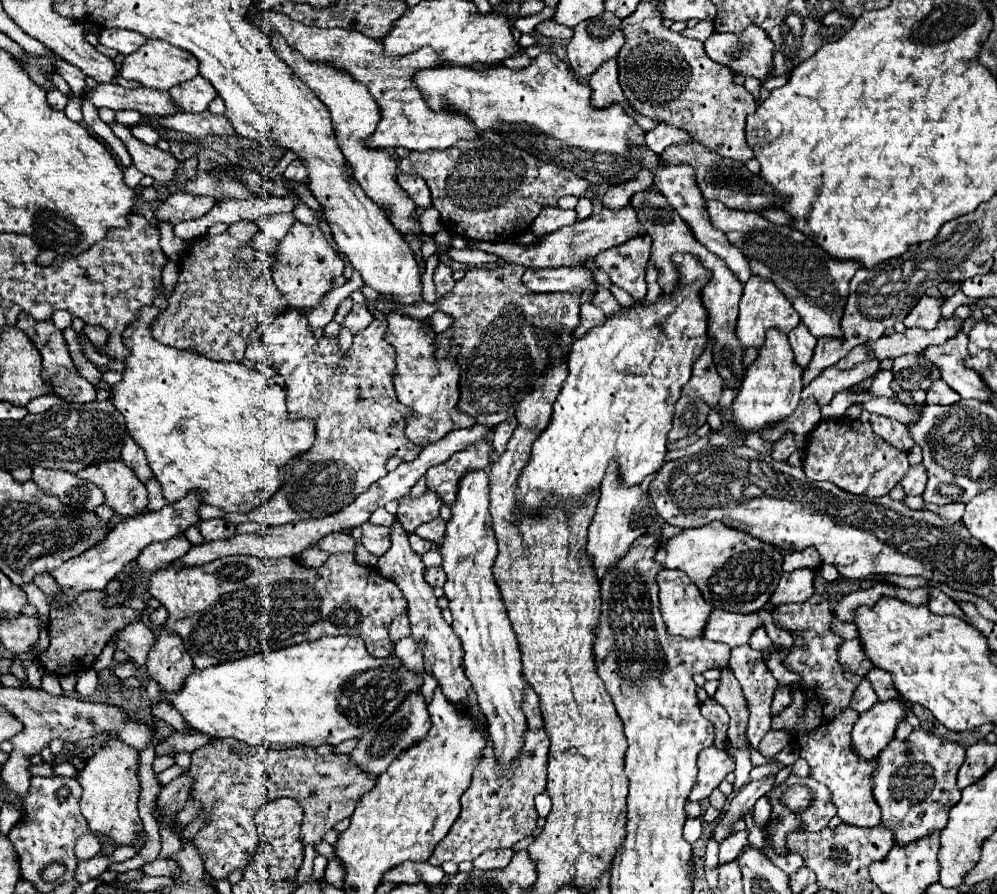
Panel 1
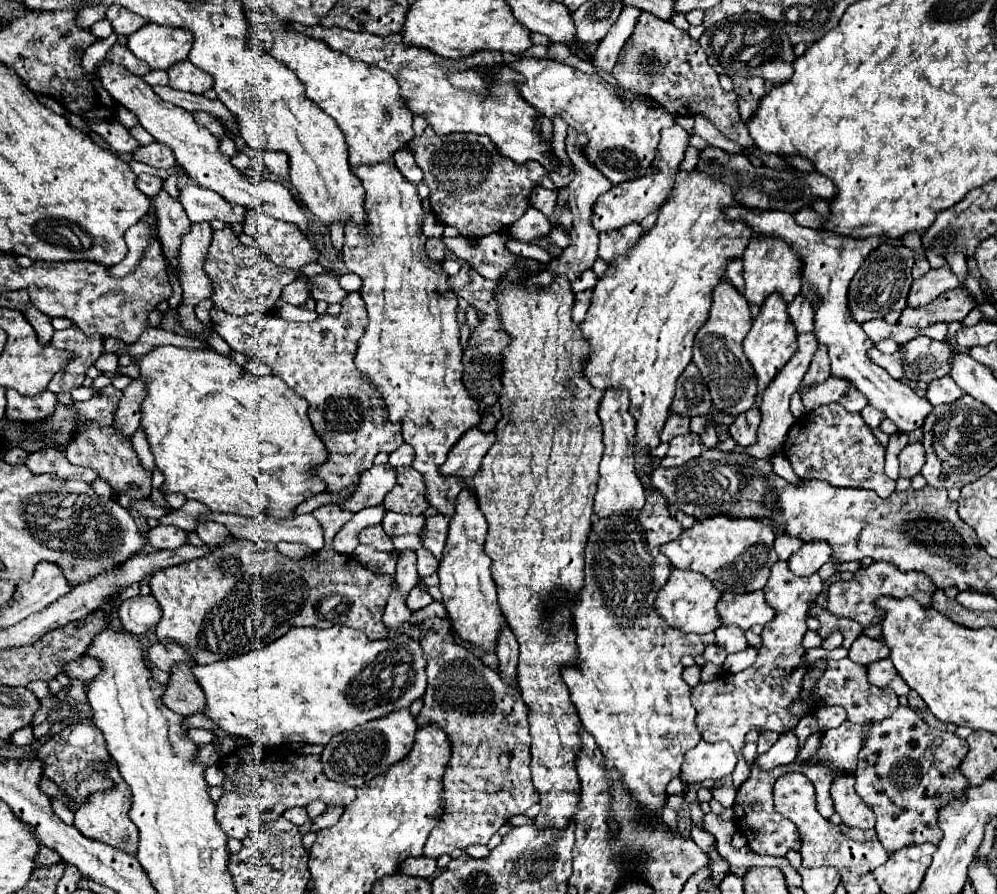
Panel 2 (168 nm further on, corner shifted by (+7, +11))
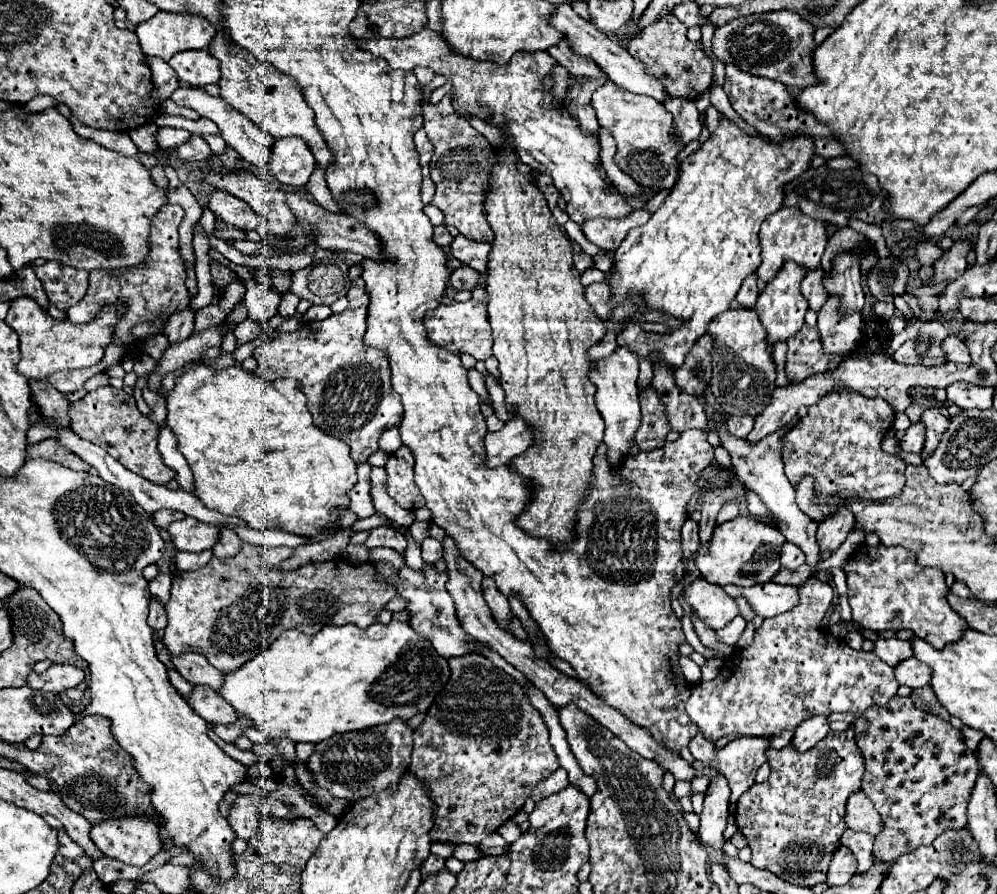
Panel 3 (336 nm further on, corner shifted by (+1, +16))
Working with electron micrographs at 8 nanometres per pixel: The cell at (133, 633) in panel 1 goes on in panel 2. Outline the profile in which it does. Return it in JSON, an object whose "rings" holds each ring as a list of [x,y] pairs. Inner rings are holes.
{"rings":[[[151,643],[149,645],[149,661],[159,667],[161,671],[169,671],[173,663],[179,663],[179,661],[191,661],[189,653],[177,645],[177,643]]]}

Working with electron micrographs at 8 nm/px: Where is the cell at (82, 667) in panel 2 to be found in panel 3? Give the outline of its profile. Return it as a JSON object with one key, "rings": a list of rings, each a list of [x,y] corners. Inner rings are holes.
{"rings":[[[53,664],[47,672],[29,672],[27,676],[27,686],[35,690],[47,690],[61,694],[67,688],[75,688],[83,680],[83,670],[77,666],[65,666],[65,664]]]}

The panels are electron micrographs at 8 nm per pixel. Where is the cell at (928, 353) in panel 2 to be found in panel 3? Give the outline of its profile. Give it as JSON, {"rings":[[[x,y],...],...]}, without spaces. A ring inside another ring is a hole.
{"rings":[[[949,336],[943,342],[943,350],[945,350],[949,362],[969,362],[971,360],[971,356],[967,352],[967,346],[963,344],[963,340],[959,336]]]}

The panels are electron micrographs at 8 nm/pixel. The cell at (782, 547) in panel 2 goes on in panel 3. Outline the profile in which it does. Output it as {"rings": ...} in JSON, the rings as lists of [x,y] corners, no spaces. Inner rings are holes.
{"rings":[[[785,542],[783,548],[781,548],[781,566],[789,568],[789,570],[795,570],[799,568],[801,564],[805,564],[805,554],[791,542]]]}

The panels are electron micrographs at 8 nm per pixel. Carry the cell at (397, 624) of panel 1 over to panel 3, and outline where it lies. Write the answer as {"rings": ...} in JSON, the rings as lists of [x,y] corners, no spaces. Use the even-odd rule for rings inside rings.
{"rings":[[[415,522],[411,524],[411,536],[415,538],[415,542],[423,542],[429,536],[429,522]]]}

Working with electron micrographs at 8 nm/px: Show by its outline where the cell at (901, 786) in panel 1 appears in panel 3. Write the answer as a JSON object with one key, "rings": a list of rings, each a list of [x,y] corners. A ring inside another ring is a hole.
{"rings":[[[895,696],[895,700],[891,700],[891,704],[885,704],[883,708],[867,708],[867,712],[853,724],[853,730],[855,730],[855,740],[857,740],[857,746],[865,758],[865,776],[863,776],[863,792],[871,798],[871,802],[875,804],[875,808],[879,810],[879,814],[883,816],[883,822],[885,822],[885,828],[881,830],[881,834],[875,838],[875,846],[873,846],[873,860],[881,860],[881,862],[895,862],[899,856],[903,856],[905,852],[913,852],[915,848],[919,848],[921,844],[931,844],[941,832],[945,830],[961,830],[965,824],[967,824],[967,800],[971,796],[971,790],[975,786],[975,780],[977,780],[977,760],[975,756],[969,752],[969,748],[965,746],[963,742],[963,736],[957,728],[953,728],[949,722],[933,716],[933,714],[927,714],[919,708],[915,708],[913,700],[911,698],[901,698],[901,696]]]}

